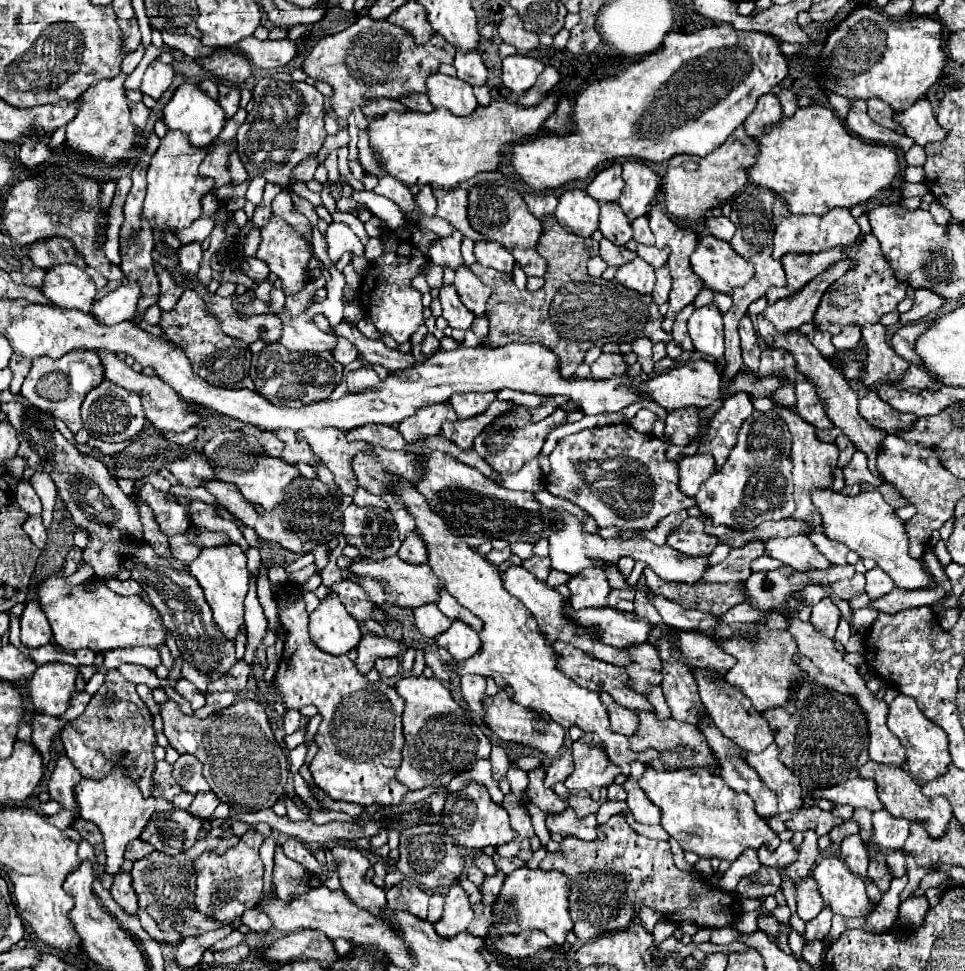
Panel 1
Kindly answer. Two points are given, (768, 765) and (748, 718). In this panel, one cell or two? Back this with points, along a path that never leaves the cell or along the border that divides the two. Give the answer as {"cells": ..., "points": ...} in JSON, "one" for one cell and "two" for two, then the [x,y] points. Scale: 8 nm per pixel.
{"cells":"two","points":[[745,752],[761,753],[763,752],[763,750],[767,749],[767,746],[771,745],[771,742],[774,741]]}

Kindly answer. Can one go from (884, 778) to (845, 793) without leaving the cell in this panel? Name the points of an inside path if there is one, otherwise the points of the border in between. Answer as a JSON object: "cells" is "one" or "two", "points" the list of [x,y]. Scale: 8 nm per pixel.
{"cells":"two","points":[[858,777],[864,779],[871,779],[872,781],[875,781],[876,791],[879,800],[883,803],[884,809]]}

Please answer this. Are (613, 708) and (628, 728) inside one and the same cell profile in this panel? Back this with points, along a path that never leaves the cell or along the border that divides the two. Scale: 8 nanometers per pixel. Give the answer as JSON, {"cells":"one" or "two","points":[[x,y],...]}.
{"cells":"one","points":[[622,717]]}

